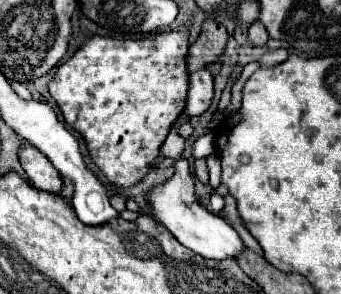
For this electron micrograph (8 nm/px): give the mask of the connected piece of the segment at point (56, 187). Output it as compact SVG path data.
M27 141L19 151L19 163L25 169L27 179L35 189L47 191L47 193L61 191L63 181L61 181L61 175L57 175L57 169L49 163L49 159L45 159L45 155L41 155L41 151L37 151L37 147L33 147Z

